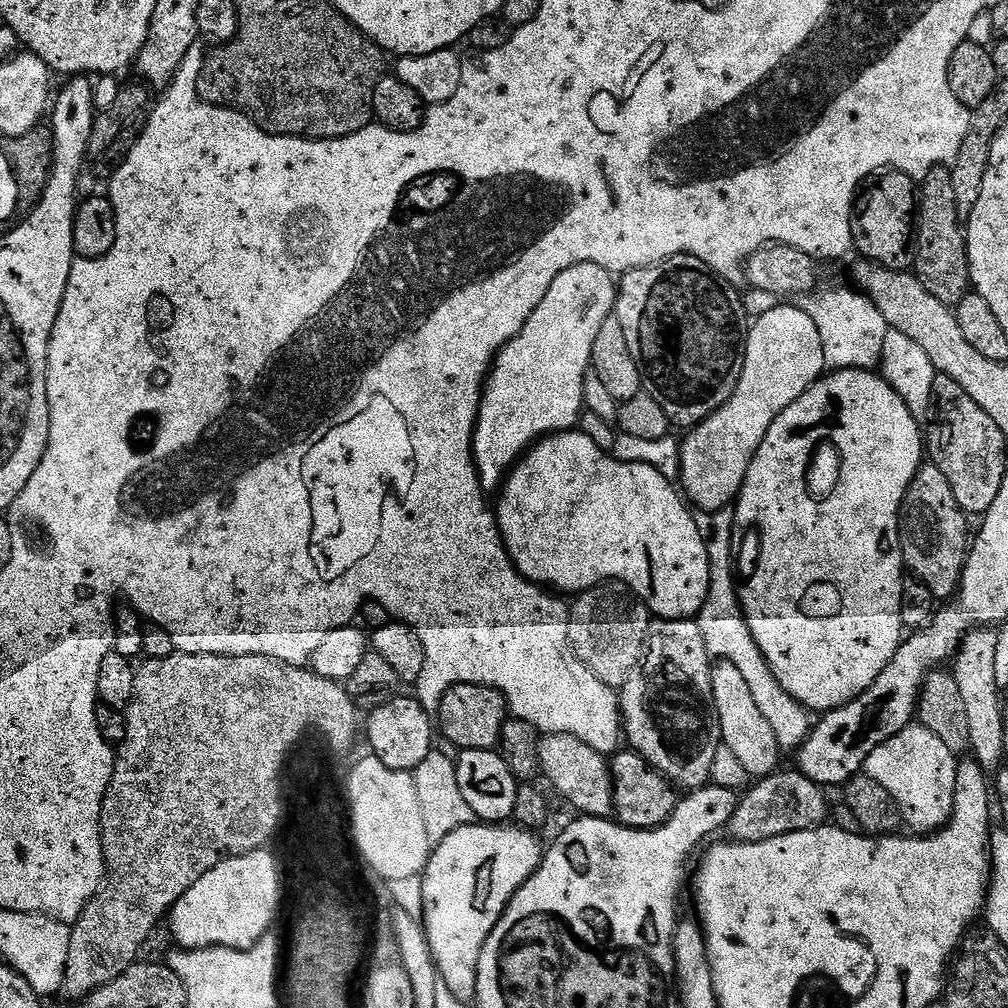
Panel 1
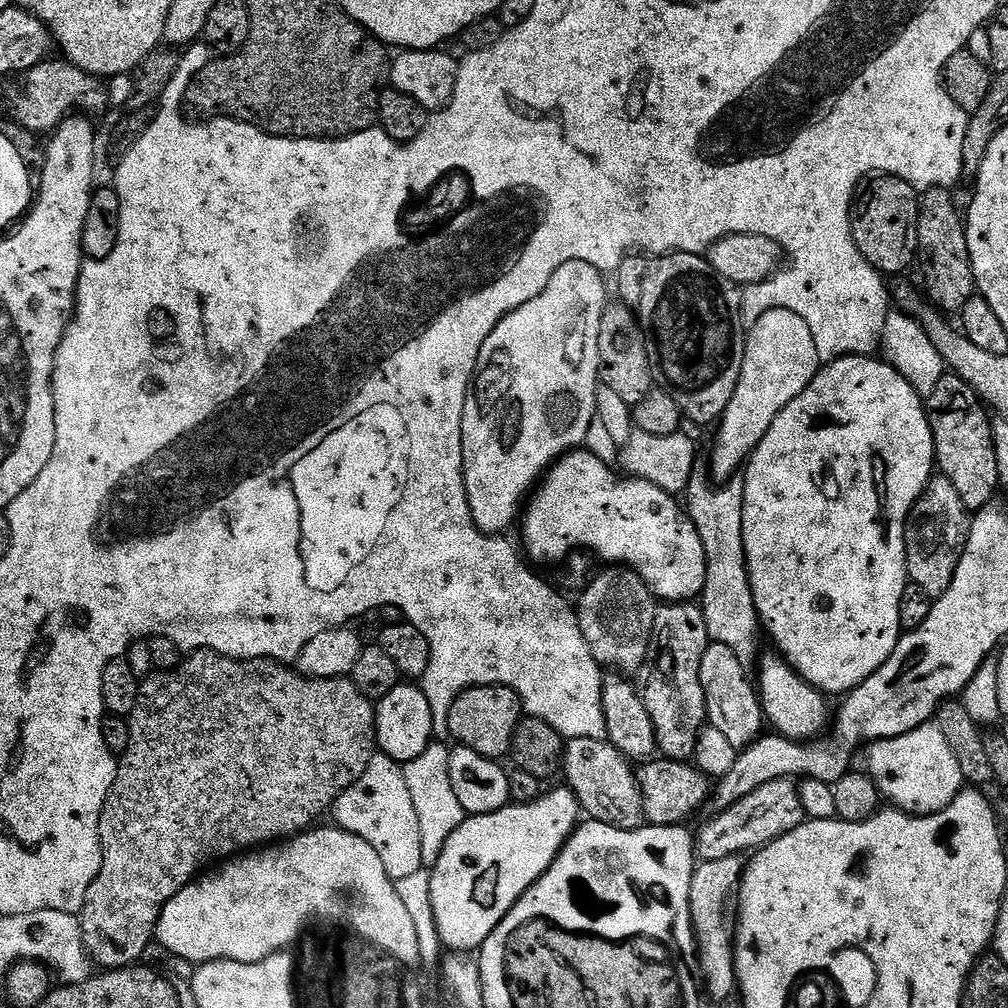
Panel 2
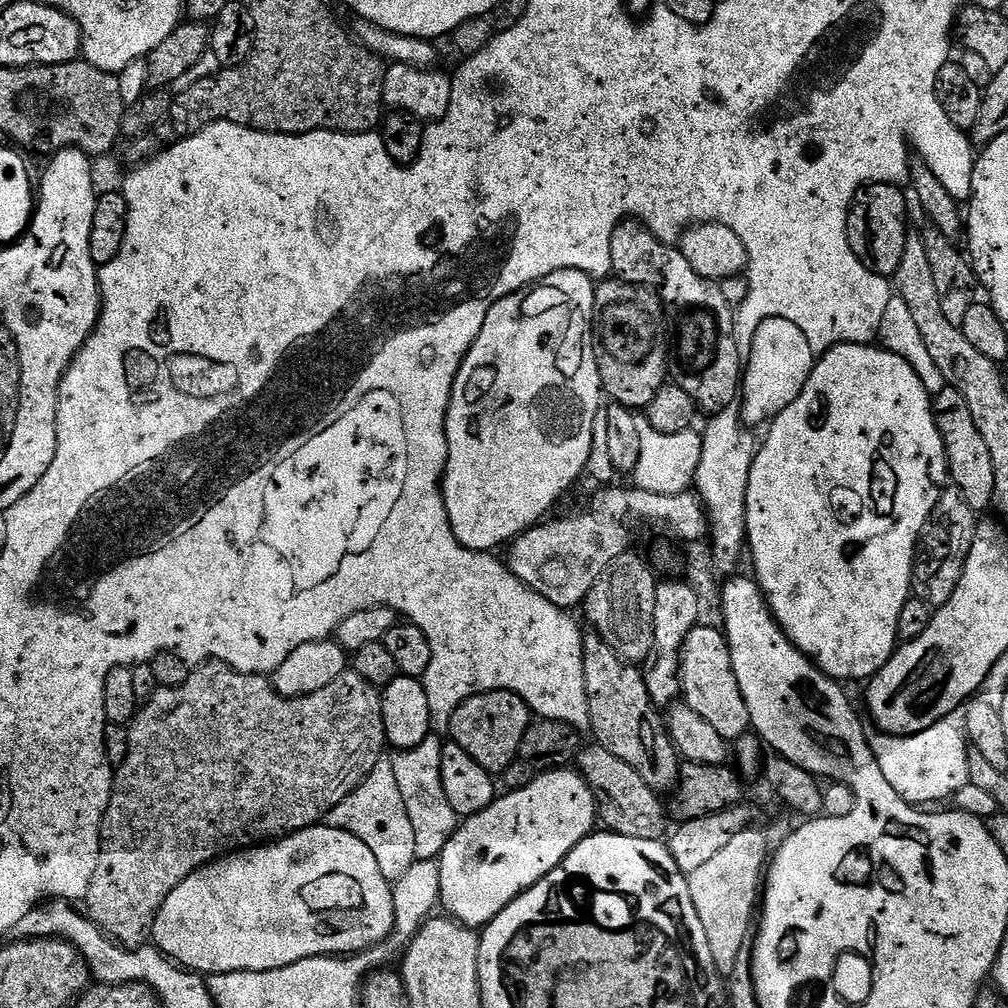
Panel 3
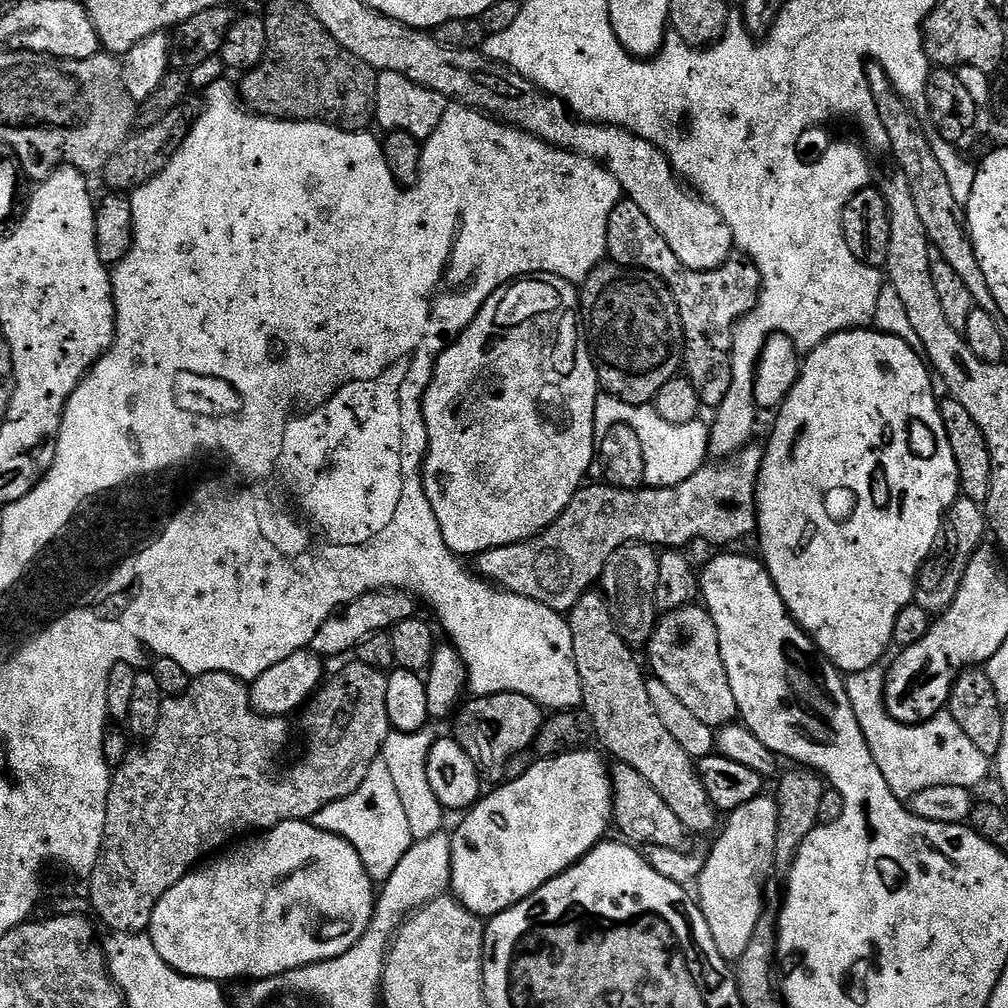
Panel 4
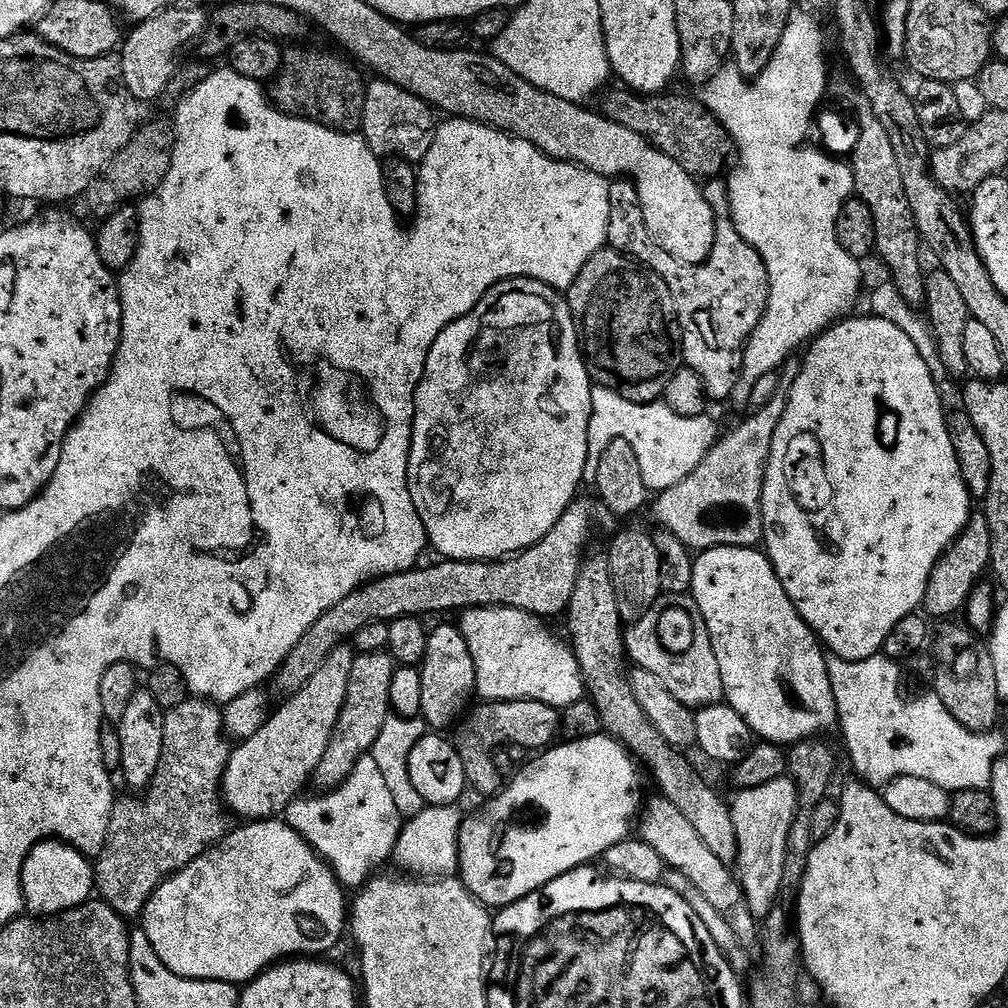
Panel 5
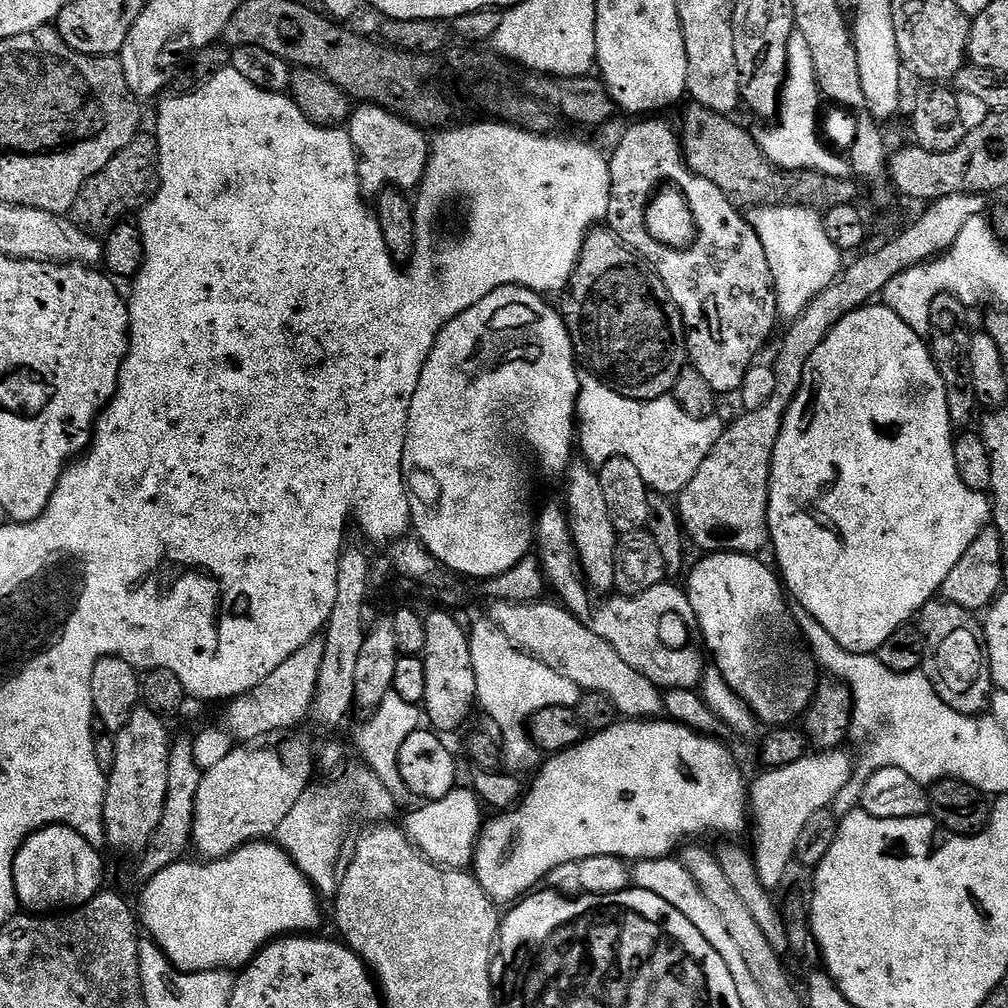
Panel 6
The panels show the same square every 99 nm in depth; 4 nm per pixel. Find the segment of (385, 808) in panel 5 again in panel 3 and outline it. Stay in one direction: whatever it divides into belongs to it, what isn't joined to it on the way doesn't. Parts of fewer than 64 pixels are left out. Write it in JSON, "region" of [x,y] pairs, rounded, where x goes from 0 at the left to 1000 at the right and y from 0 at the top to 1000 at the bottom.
{"region":[[[379,752],[375,760],[367,764],[365,771],[346,790],[339,792],[339,796],[335,796],[331,804],[327,804],[323,816],[327,821],[343,823],[359,831],[359,835],[367,839],[368,846],[375,853],[375,863],[379,863],[379,867],[387,875],[394,875],[400,871],[409,857],[415,853],[413,847],[415,821],[407,815],[407,808],[403,808],[403,796],[399,796],[388,753]]]}

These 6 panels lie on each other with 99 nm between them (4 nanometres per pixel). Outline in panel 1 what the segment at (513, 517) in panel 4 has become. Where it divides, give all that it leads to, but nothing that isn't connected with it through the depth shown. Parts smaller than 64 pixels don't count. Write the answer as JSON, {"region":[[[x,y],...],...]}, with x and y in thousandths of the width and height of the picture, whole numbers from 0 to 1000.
{"region":[[[570,262],[565,264],[562,268],[558,268],[558,272],[554,272],[554,276],[550,276],[550,280],[546,280],[546,288],[542,288],[542,296],[538,296],[538,300],[534,300],[530,312],[526,312],[526,315],[520,320],[515,331],[492,350],[492,355],[489,357],[488,364],[478,382],[476,406],[472,408],[472,424],[468,427],[468,459],[472,462],[472,473],[476,475],[476,483],[480,485],[481,489],[491,489],[499,481],[502,469],[532,438],[538,437],[542,433],[548,433],[552,429],[563,429],[574,422],[571,420],[575,417],[575,409],[578,410],[580,408],[579,375],[585,368],[589,335],[593,335],[593,327],[597,327],[597,319],[601,319],[601,315],[608,313],[612,293],[612,279],[609,277],[608,271],[604,270],[602,266],[592,262]]]}

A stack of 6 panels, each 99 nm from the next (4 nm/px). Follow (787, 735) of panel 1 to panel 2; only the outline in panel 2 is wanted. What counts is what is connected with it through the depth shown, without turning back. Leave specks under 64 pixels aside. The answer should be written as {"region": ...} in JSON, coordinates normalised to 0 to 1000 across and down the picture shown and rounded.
{"region":[[[691,462],[681,485],[682,515],[691,524],[692,532],[699,546],[700,573],[692,598],[700,613],[703,636],[724,641],[728,649],[740,661],[751,658],[750,642],[756,635],[756,620],[750,610],[746,582],[742,576],[742,554],[738,551],[736,534],[736,502],[738,501],[738,477],[727,474],[717,481],[715,488],[709,488],[701,463]]]}

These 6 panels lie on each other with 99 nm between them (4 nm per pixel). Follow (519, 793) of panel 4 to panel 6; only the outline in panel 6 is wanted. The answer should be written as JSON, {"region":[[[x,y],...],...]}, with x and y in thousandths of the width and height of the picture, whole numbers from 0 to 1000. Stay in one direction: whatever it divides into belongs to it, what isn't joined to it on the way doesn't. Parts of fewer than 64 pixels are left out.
{"region":[[[644,712],[641,714],[616,713],[609,720],[596,726],[588,726],[575,737],[563,742],[560,746],[545,749],[535,759],[531,767],[532,775],[523,779],[522,785],[516,791],[516,797],[507,804],[497,805],[488,814],[486,813],[476,822],[475,833],[472,837],[470,854],[470,868],[472,874],[482,883],[482,887],[493,898],[504,899],[509,895],[525,888],[535,875],[543,874],[544,869],[562,855],[569,855],[586,849],[611,849],[620,855],[634,855],[637,853],[651,853],[654,849],[667,849],[670,841],[674,842],[686,829],[698,829],[701,825],[711,825],[714,831],[730,831],[733,825],[743,824],[744,821],[744,782],[738,778],[738,770],[730,759],[730,750],[717,738],[710,734],[709,729],[690,726],[682,722],[680,718],[673,718],[666,712]]]}

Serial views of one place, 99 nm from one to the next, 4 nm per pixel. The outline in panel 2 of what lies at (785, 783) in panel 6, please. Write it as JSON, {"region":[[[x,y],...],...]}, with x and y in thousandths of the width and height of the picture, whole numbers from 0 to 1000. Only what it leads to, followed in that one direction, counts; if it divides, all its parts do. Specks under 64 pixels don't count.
{"region":[[[733,848],[721,849],[715,853],[699,853],[691,856],[687,867],[685,879],[685,907],[687,922],[690,928],[690,939],[694,945],[694,967],[698,969],[698,979],[703,989],[727,988],[732,984],[730,974],[730,938],[728,936],[728,894],[732,889],[734,871],[738,867],[739,858],[734,857]]]}

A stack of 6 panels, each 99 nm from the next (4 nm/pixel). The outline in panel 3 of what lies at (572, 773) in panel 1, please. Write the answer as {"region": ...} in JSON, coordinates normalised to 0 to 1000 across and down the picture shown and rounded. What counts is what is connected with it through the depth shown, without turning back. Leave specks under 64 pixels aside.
{"region":[[[587,736],[585,740],[576,741],[573,751],[573,765],[591,789],[594,813],[600,822],[625,831],[654,833],[659,825],[659,798],[656,791],[637,776],[637,768],[626,760],[621,760],[617,752],[605,748],[595,738]]]}

